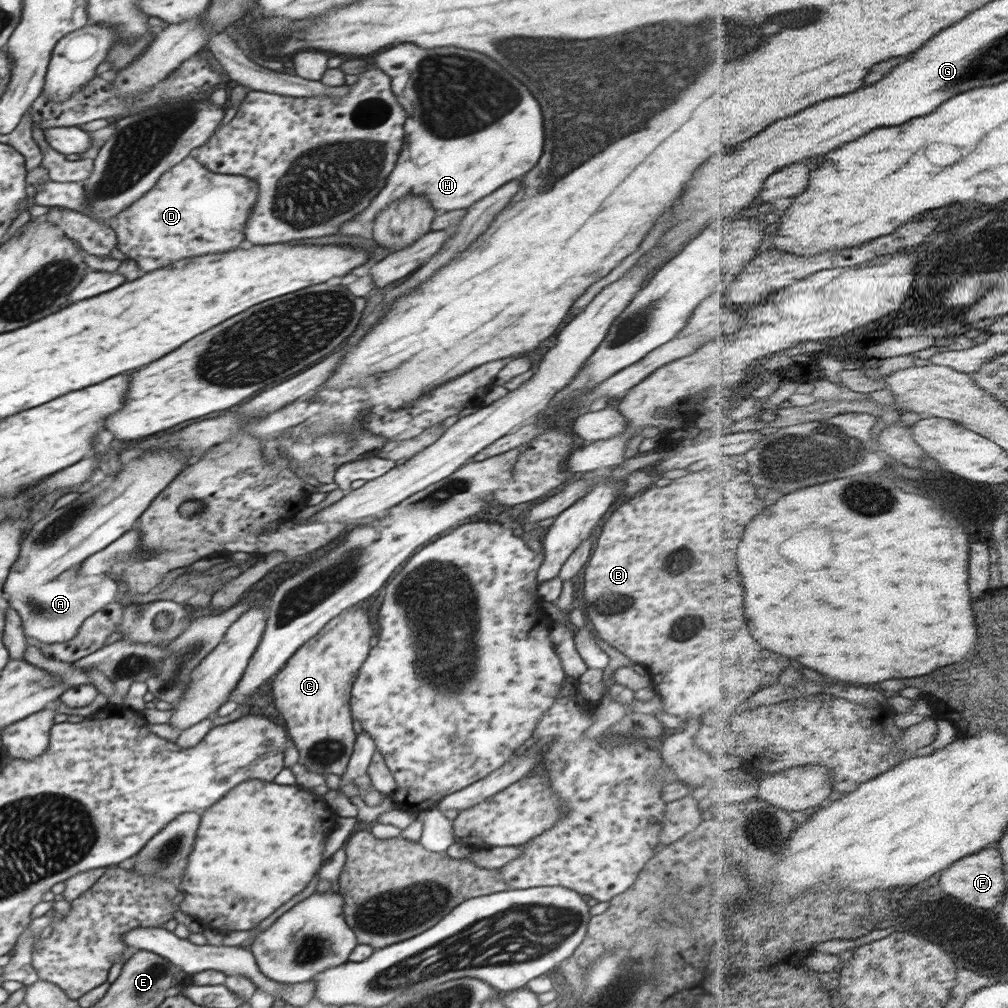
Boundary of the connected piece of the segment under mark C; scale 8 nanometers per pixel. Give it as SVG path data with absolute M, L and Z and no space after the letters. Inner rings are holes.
M360 606L347 608L325 624L325 627L316 636L298 648L274 678L272 686L276 708L280 716L284 718L286 728L300 754L299 764L306 766L310 772L324 776L335 774L341 777L348 768L357 736L352 727L354 720L349 703L352 682L355 681L362 663L367 659L372 636L368 612L362 610Z

